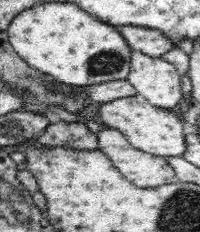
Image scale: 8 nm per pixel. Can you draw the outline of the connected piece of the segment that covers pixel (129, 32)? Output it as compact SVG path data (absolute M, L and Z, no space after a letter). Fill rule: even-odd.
M123 26L123 37L133 51L143 52L147 56L160 57L176 47L176 43L163 32L153 28Z

